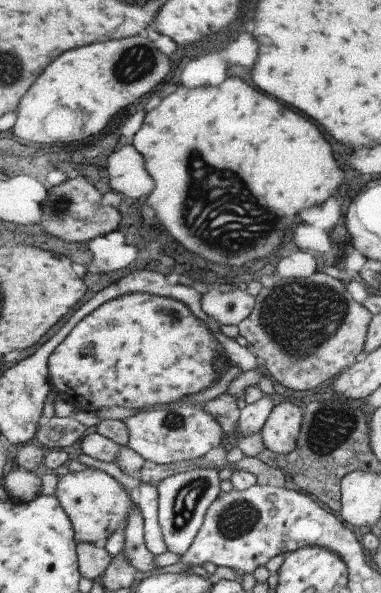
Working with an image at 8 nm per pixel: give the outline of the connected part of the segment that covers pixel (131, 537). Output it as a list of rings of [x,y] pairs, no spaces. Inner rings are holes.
[[[137,504],[134,511],[130,512],[130,522],[124,528],[126,530],[124,550],[132,565],[143,573],[159,568],[155,555],[146,547],[145,523],[140,505]]]

